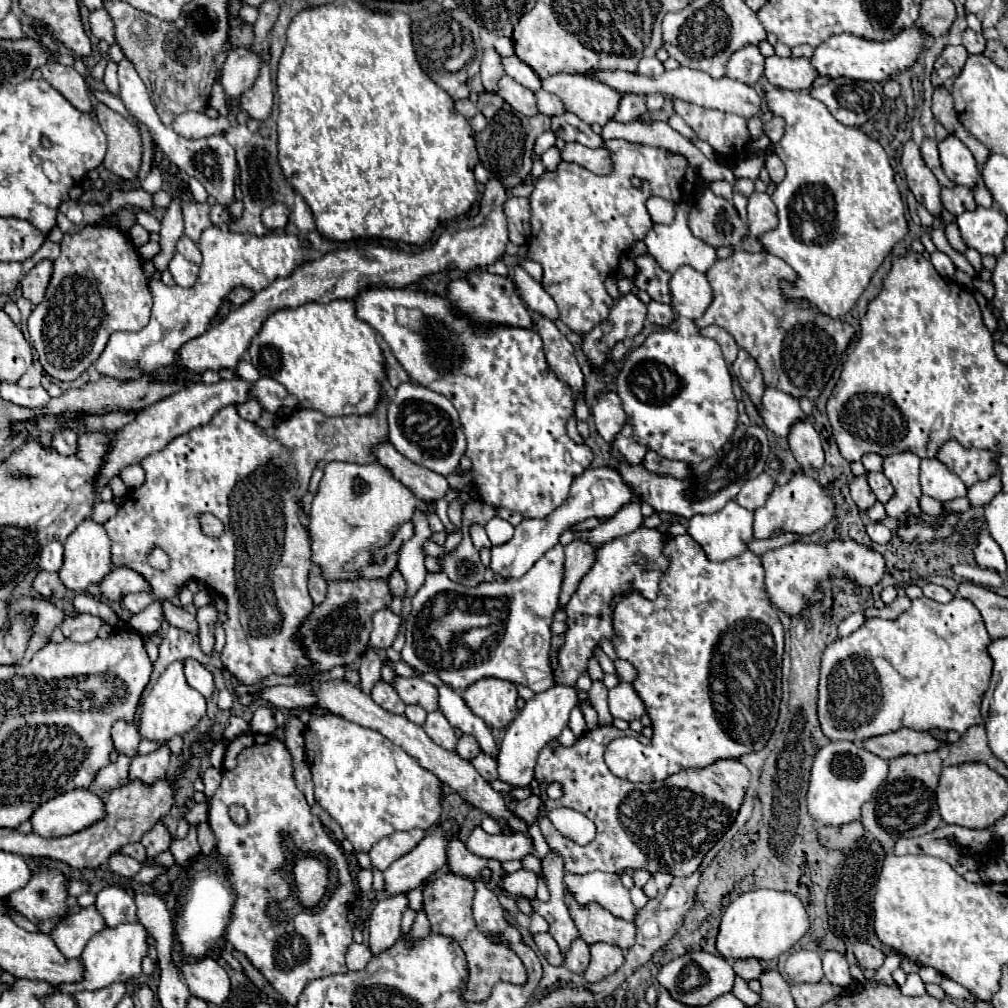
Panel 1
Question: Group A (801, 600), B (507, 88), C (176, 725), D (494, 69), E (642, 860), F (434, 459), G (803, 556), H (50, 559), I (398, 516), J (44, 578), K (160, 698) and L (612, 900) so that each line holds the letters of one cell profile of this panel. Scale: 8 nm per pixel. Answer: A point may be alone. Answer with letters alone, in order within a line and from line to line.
A G
B
C K
D
E
F
H
I
J
L

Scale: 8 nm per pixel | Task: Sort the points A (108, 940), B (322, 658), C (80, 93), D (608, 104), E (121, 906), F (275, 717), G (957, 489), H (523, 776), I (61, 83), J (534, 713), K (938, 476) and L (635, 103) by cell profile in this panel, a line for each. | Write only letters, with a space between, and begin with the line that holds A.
A
B
C I
D
E
F
G K
H J
L

